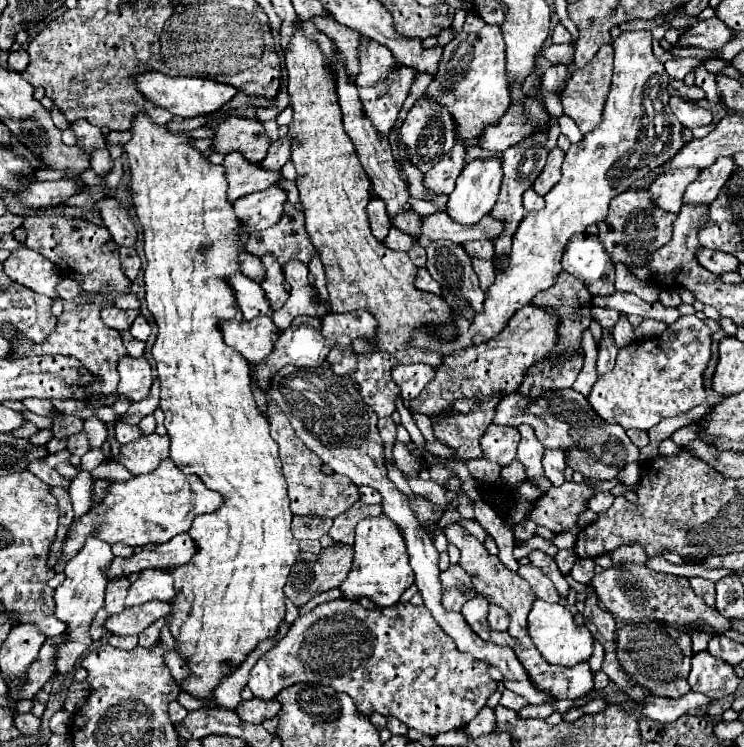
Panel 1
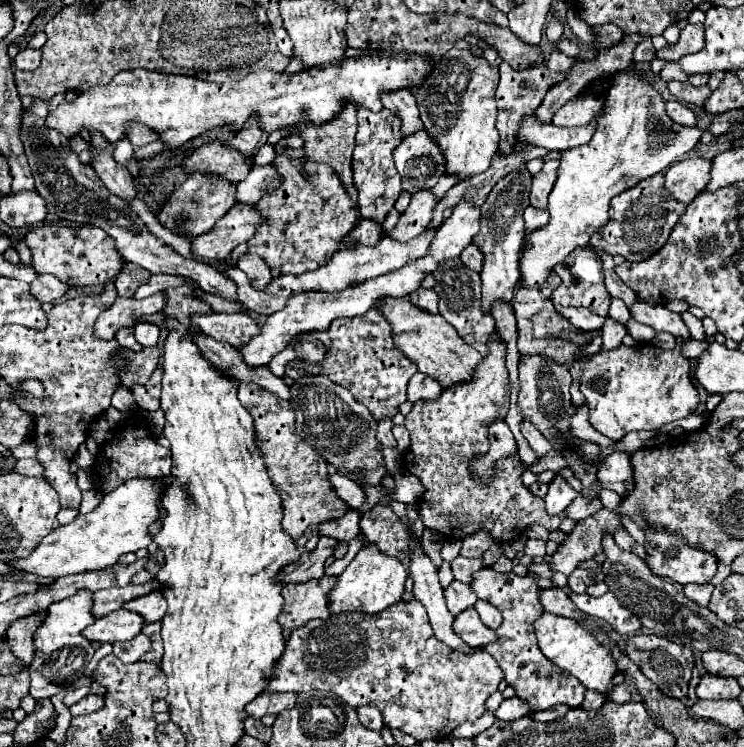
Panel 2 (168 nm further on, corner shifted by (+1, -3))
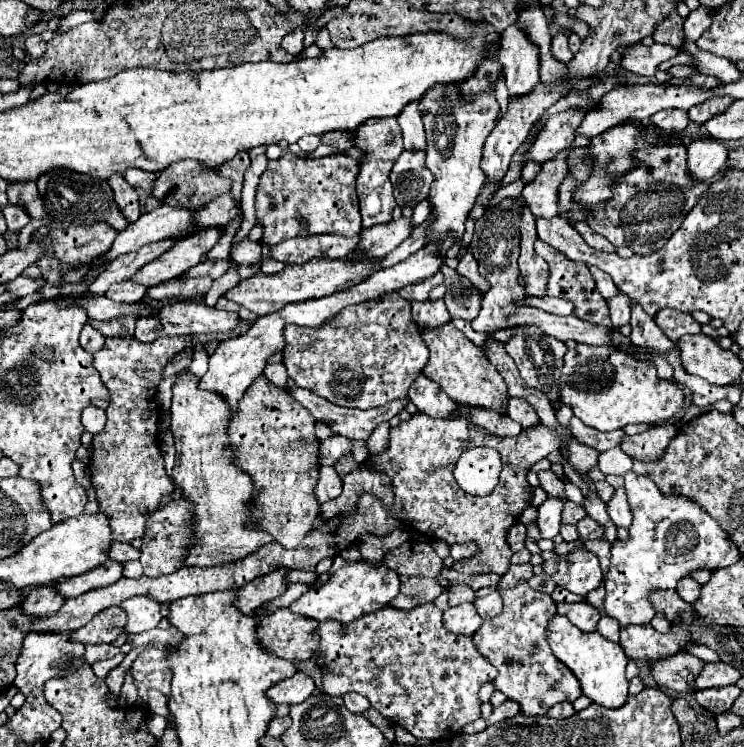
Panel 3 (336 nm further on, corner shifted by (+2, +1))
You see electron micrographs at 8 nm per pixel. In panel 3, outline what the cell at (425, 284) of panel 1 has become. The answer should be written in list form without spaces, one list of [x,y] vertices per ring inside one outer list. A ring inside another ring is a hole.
[[[442,299],[412,301],[412,321],[416,321],[418,327],[440,327],[448,319],[448,309]]]

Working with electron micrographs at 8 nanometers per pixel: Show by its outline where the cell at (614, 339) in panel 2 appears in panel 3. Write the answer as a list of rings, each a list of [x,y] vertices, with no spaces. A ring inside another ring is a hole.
[[[616,295],[612,299],[608,299],[608,307],[610,307],[610,317],[612,317],[612,327],[620,329],[622,325],[626,325],[630,321],[630,299],[628,295]]]

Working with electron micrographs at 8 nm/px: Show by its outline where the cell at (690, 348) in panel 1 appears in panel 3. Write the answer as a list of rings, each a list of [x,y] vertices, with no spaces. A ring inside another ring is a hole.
[[[584,345],[568,349],[560,375],[562,403],[570,405],[574,415],[598,431],[624,429],[628,423],[666,423],[684,407],[684,391],[672,379],[660,379],[650,359],[636,359],[610,345]]]

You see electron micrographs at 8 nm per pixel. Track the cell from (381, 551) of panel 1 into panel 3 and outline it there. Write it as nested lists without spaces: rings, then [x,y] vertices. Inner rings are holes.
[[[360,559],[356,563],[350,563],[342,569],[338,569],[336,573],[332,573],[324,585],[312,587],[308,593],[304,593],[300,599],[296,599],[290,605],[290,609],[294,613],[312,617],[318,621],[336,619],[336,621],[348,623],[366,613],[374,613],[374,611],[382,609],[398,595],[398,591],[400,591],[400,579],[394,569],[390,569],[386,565],[378,565],[374,561]]]

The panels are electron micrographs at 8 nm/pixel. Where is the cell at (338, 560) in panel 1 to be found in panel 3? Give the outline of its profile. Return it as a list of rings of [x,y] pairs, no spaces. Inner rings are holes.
[[[280,607],[262,619],[258,637],[262,639],[260,643],[276,655],[290,661],[306,661],[318,647],[318,639],[312,639],[318,625],[320,623],[316,619],[308,619]]]

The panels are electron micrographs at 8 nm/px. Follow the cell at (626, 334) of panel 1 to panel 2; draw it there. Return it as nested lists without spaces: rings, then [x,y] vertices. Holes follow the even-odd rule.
[[[613,297],[613,299],[611,299],[611,309],[609,309],[609,317],[615,317],[617,321],[621,321],[621,323],[627,323],[627,321],[629,321],[629,317],[631,317],[631,313],[629,313],[627,305],[625,305],[625,303],[621,301],[621,299]]]

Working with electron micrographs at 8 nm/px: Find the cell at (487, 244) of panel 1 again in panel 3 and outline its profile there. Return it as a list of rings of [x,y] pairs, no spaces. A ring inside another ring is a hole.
[[[464,251],[464,255],[462,255],[462,259],[460,259],[460,263],[458,263],[456,269],[458,269],[460,275],[468,277],[476,287],[480,287],[482,293],[488,291],[488,281],[484,281],[484,277],[480,277],[478,263],[476,263],[476,259],[474,259],[474,255],[470,251]]]

